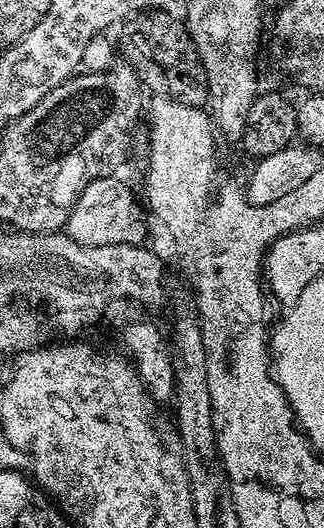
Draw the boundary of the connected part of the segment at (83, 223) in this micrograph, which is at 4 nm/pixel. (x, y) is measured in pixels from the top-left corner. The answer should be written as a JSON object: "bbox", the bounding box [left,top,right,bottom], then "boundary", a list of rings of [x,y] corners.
{"bbox":[65,174,147,247],"boundary":[[[108,174],[91,180],[83,187],[82,195],[67,216],[65,232],[78,244],[90,247],[134,244],[144,241],[147,230],[144,220],[143,210],[135,201],[132,190],[116,175]]]}

